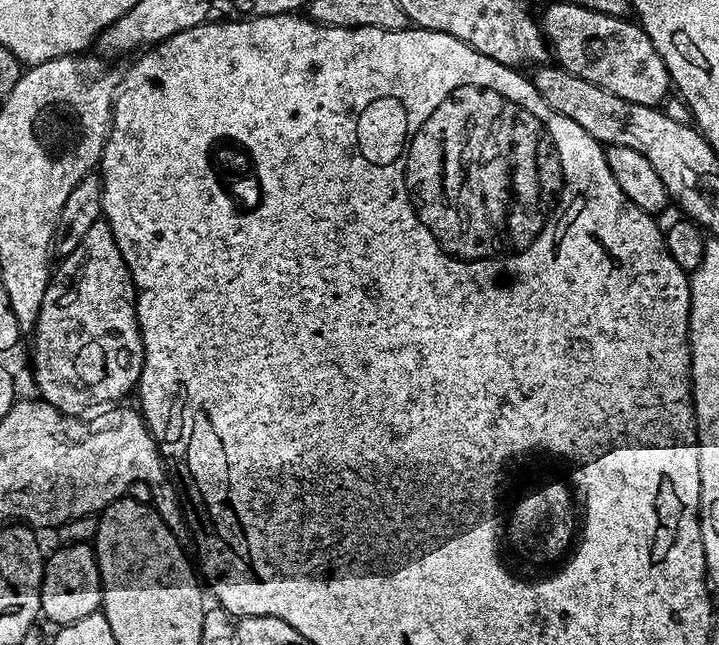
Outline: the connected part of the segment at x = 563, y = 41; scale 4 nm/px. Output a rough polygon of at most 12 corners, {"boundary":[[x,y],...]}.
{"boundary":[[571,2],[539,21],[555,63],[626,102],[669,99],[639,23]]}

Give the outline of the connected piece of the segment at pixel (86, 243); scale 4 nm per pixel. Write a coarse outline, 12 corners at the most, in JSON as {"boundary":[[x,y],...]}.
{"boundary":[[103,218],[51,273],[39,399],[83,417],[140,383],[137,290]]}

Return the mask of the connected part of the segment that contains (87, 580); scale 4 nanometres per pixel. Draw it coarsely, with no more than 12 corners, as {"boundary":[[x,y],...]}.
{"boundary":[[63,545],[45,559],[43,619],[73,624],[103,603],[96,549]]}

